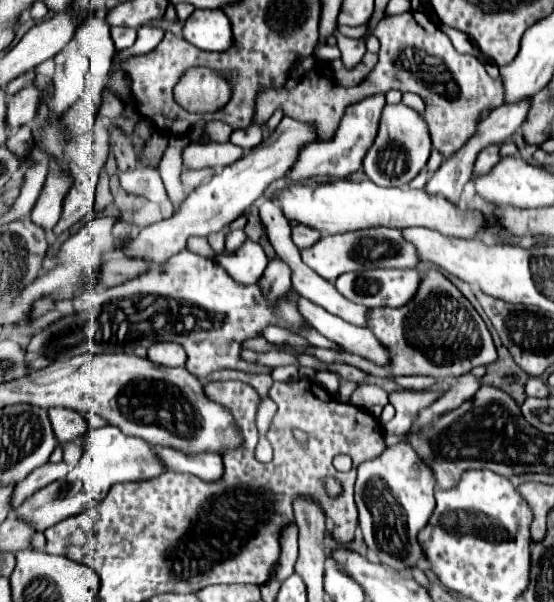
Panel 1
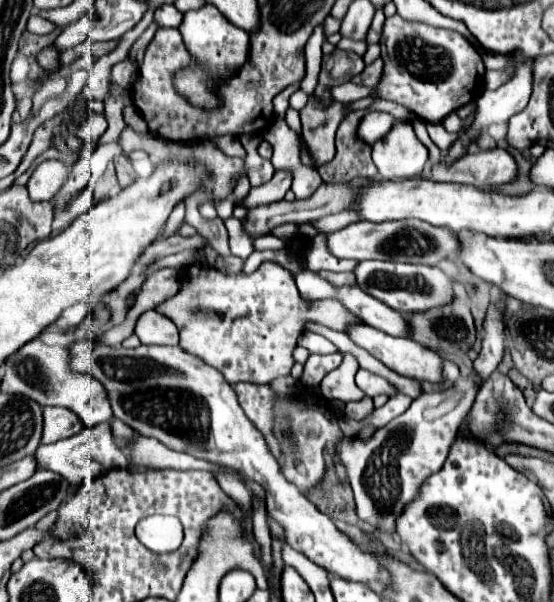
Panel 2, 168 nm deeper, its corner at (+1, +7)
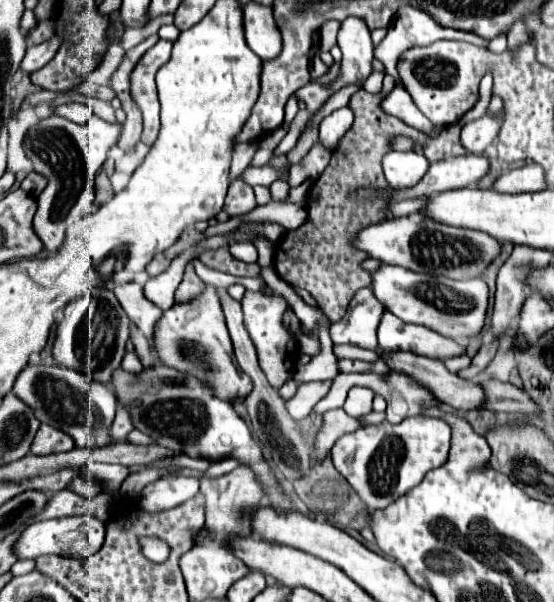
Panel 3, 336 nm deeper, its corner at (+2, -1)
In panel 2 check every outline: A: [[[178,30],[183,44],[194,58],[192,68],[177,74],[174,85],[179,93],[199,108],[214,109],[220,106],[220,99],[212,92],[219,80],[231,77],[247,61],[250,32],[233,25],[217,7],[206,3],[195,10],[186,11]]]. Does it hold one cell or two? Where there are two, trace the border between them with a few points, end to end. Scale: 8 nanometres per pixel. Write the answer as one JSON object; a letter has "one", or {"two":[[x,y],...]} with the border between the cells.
{"A":"one"}

